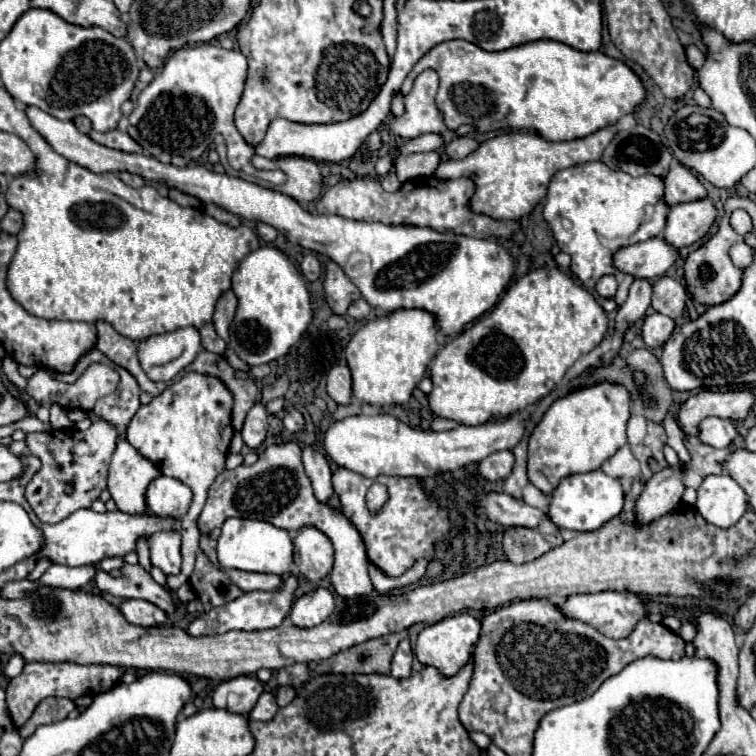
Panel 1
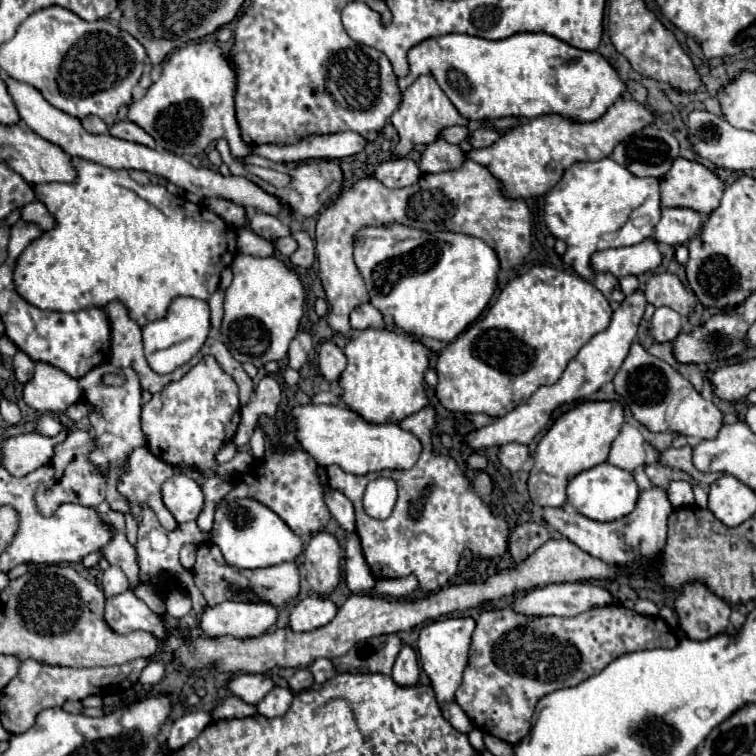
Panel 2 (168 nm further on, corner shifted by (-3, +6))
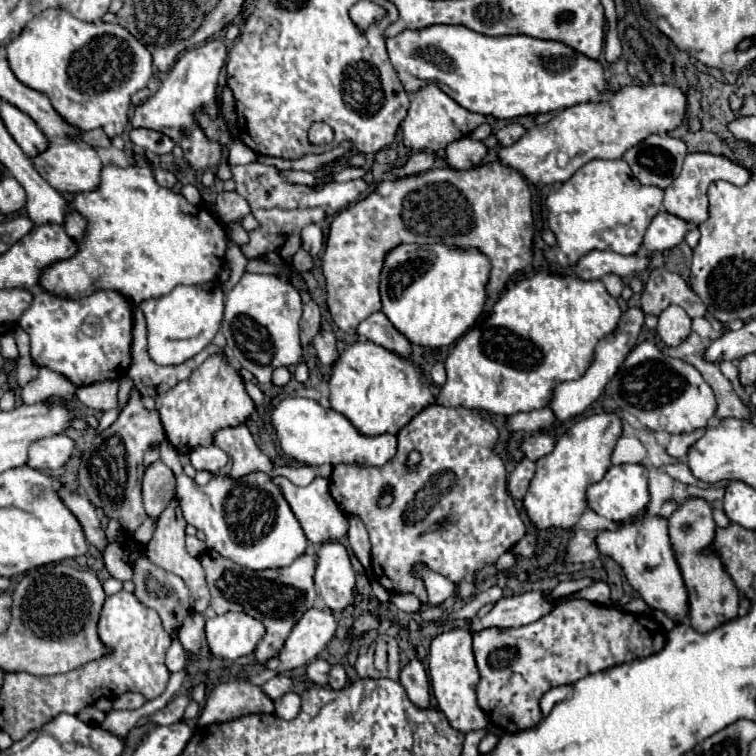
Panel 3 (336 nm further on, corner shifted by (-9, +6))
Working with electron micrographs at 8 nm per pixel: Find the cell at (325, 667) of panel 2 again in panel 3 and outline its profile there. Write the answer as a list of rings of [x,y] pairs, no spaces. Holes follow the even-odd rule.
[[[334,664],[332,672],[330,672],[330,686],[334,690],[342,690],[346,684],[348,684],[348,676],[346,676],[344,666],[342,664]]]

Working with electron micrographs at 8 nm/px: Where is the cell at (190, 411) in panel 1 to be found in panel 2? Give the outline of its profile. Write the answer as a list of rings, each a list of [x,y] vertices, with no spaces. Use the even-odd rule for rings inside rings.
[[[204,356],[188,374],[164,386],[142,406],[142,430],[152,454],[170,466],[194,468],[204,478],[216,476],[216,454],[234,438],[238,422],[238,386],[212,356]]]

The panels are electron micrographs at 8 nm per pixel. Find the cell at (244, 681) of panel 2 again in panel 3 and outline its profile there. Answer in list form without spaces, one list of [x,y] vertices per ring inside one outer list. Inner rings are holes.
[[[278,674],[278,676],[274,676],[272,680],[268,680],[262,688],[264,688],[264,692],[266,692],[272,700],[276,700],[276,698],[292,692],[292,680],[290,680],[288,676],[284,676],[284,674]]]

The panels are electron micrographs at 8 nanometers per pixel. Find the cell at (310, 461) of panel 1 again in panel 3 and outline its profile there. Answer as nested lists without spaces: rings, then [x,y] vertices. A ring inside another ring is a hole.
[[[348,516],[348,524],[350,524],[350,530],[348,530],[348,540],[350,540],[350,546],[356,554],[356,558],[360,560],[360,564],[364,566],[366,574],[370,580],[374,580],[374,574],[372,574],[372,566],[370,566],[370,540],[368,540],[368,532],[366,532],[366,526],[362,524],[360,518],[350,518]]]

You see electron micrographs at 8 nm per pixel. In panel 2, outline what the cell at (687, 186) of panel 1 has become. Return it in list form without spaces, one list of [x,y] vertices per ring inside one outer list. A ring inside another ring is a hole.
[[[676,158],[670,172],[660,180],[662,206],[692,208],[700,214],[716,210],[724,192],[724,184],[706,166]]]

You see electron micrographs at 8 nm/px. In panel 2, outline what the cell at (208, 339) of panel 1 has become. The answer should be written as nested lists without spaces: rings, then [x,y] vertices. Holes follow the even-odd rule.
[[[216,290],[212,294],[212,298],[208,300],[208,306],[210,306],[210,324],[212,324],[212,328],[220,330],[222,316],[224,316],[224,292]]]

